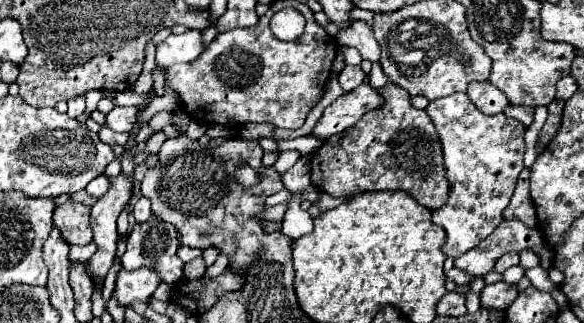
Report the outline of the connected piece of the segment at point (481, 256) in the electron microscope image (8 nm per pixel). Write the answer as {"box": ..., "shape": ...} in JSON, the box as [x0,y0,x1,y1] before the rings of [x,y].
{"box":[454,221,552,277],"shape":[[[502,221],[502,223],[494,229],[494,233],[492,233],[488,239],[484,239],[482,243],[478,243],[474,249],[466,251],[464,255],[456,257],[454,267],[458,267],[458,269],[470,273],[472,277],[476,277],[476,275],[482,277],[482,275],[486,275],[488,271],[494,269],[494,263],[496,263],[498,257],[502,257],[502,255],[506,255],[506,253],[510,253],[510,251],[520,253],[520,251],[524,251],[524,249],[538,251],[538,257],[542,259],[540,267],[544,267],[546,273],[550,271],[550,267],[552,267],[552,253],[550,253],[550,249],[548,249],[548,245],[544,243],[542,231],[536,229],[536,227],[528,227],[528,225],[524,225],[522,221]]]}

